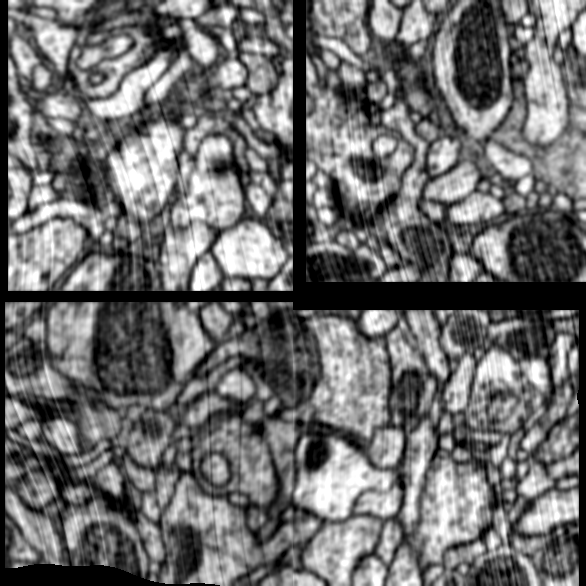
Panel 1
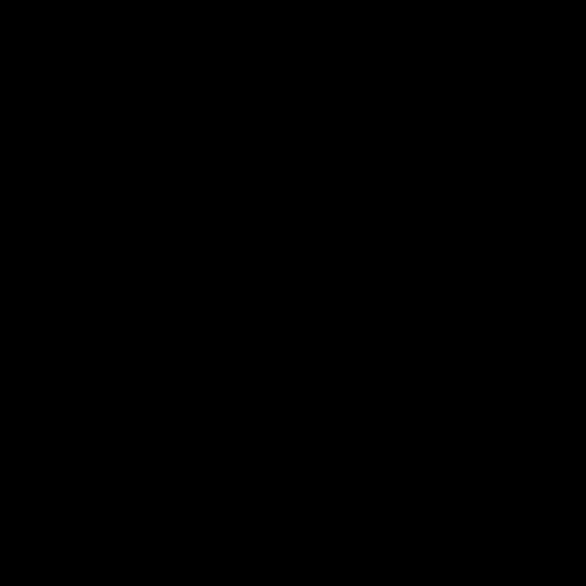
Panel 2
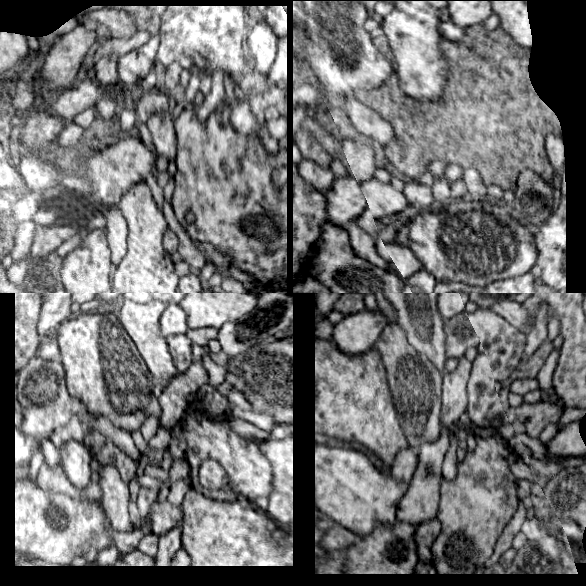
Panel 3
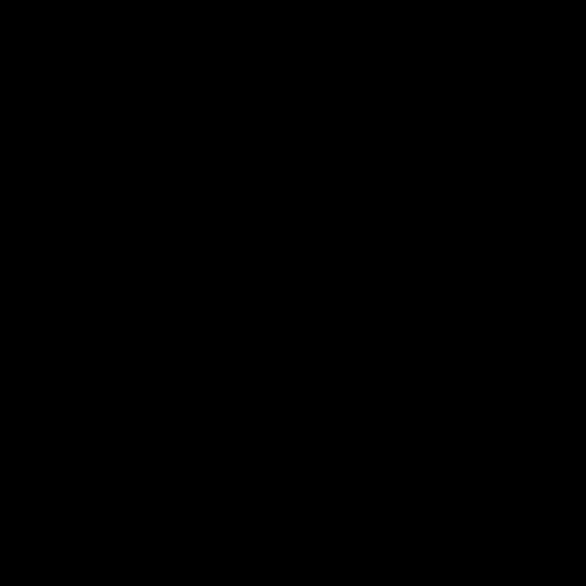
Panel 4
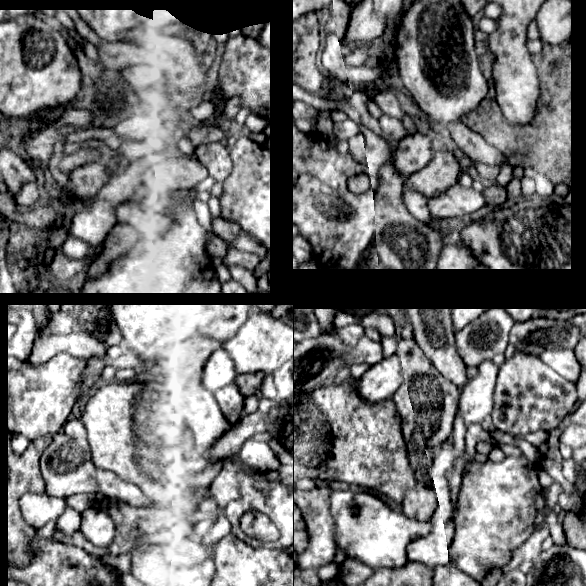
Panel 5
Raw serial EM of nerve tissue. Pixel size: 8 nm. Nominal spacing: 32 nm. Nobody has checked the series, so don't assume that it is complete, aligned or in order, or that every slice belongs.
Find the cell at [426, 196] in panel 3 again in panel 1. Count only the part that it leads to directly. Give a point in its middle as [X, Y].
[514, 203]

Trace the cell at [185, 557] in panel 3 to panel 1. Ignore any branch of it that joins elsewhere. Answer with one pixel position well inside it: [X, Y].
[151, 536]

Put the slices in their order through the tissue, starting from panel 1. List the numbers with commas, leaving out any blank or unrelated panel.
1, 5, 3

